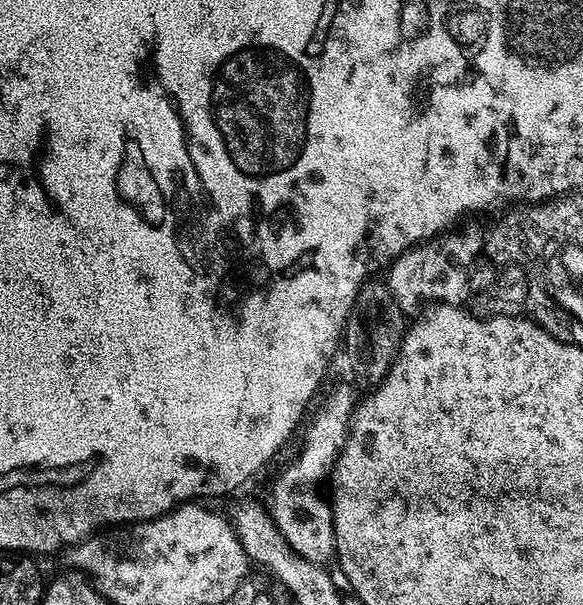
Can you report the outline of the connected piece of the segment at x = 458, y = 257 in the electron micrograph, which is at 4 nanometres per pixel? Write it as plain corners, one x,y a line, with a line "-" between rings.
456,231
411,247
387,269
387,286
392,291
396,305
405,314
419,313
429,302
463,305
464,299
474,292
472,278
484,251
485,241
476,232

